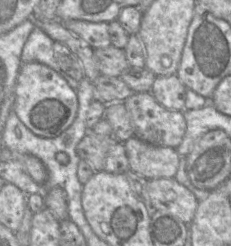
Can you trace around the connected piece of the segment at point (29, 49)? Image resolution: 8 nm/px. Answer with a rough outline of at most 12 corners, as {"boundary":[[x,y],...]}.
{"boundary":[[35,26],[22,64],[38,62],[59,73],[55,41]]}

